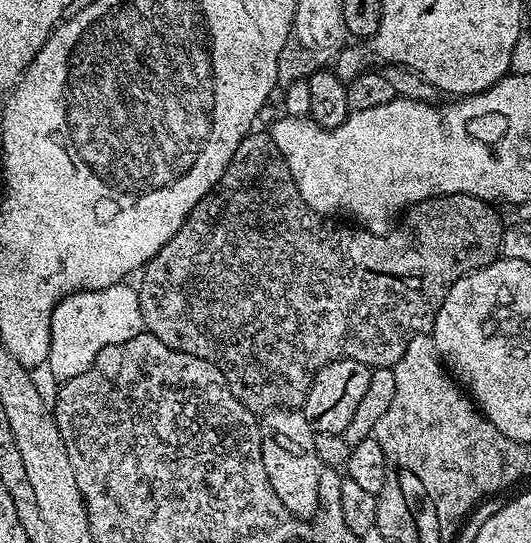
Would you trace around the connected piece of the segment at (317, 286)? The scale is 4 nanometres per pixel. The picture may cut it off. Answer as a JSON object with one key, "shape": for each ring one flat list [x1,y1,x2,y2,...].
{"shape":[[252,130,247,133,247,137,237,146,225,174,221,174,221,178,215,183,215,188,205,194,201,202,197,202,181,230,177,230,177,234,173,234,173,238,169,238,169,242,161,246,159,253,143,265,143,281,137,284,144,329,165,342,165,346,181,350,185,354,193,354,197,358,205,358,205,362,217,366,217,370,221,370,229,384,233,396,254,412,302,407,316,374,334,360,356,360,372,370,395,365,405,354,413,337,430,333,434,329,435,315,441,310,449,290,458,282,459,277,481,270,500,259,505,231,502,218,495,213,498,211,488,201,473,198,469,194,434,196,412,204,385,236,374,236,372,232,358,226,336,222,322,212,313,210,305,202,305,198,301,198,297,182,293,182,293,174,289,174,289,166,281,150,277,150,270,131,259,131,263,132]]}

